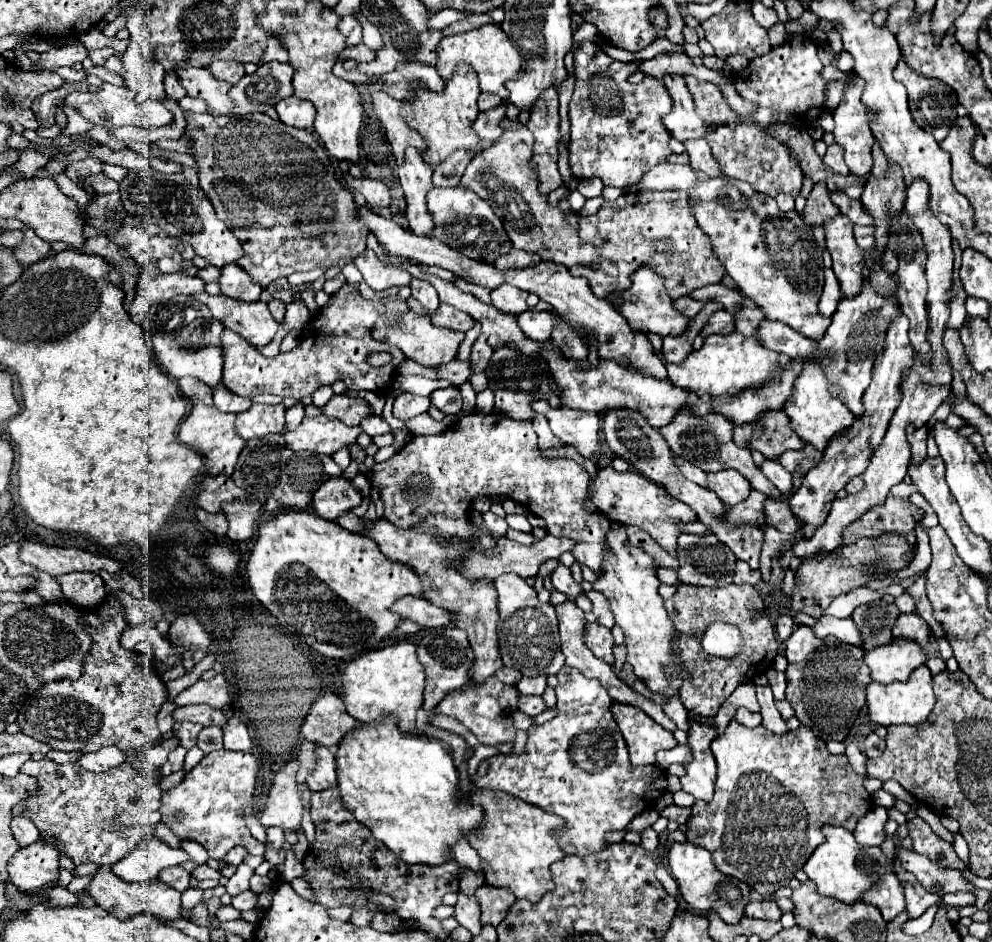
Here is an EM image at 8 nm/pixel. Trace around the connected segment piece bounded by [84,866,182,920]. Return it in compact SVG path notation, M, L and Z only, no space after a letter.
M100 866L100 870L94 872L92 882L84 888L84 892L98 904L102 906L106 912L110 912L112 916L120 916L124 920L124 916L130 914L138 914L138 912L148 912L154 914L162 920L174 920L180 918L180 892L174 892L174 888L162 884L160 880L152 880L152 882L142 882L142 884L130 884L120 880L112 870L106 870L104 866Z

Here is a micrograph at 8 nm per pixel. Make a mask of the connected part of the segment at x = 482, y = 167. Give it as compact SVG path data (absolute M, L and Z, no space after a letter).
M502 118L500 126L504 128L502 136L486 150L478 152L468 164L460 186L476 192L482 200L490 202L496 216L502 220L514 248L534 252L542 260L554 260L564 266L572 264L588 264L592 268L598 266L600 252L592 244L580 242L578 236L578 218L580 214L562 214L558 206L548 206L546 196L538 192L536 172L528 166L532 156L534 136L520 122L512 122Z

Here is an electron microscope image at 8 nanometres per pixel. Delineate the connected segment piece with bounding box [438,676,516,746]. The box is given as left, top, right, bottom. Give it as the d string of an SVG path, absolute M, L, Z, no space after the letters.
M492 676L492 678L486 680L482 686L468 686L464 692L456 692L456 694L446 696L446 698L438 704L438 708L440 708L442 714L458 718L472 734L478 736L478 740L480 740L482 744L492 744L492 746L496 746L496 744L500 744L500 742L514 740L514 736L516 736L516 730L514 730L514 726L512 726L510 714L506 714L506 712L498 706L498 702L496 702L502 688L504 688L504 684L502 684L496 676Z

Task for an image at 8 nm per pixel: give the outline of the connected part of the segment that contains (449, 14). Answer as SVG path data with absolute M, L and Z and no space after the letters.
M447 8L437 12L437 14L430 18L428 28L431 30L443 30L446 26L466 17L468 17L468 15L464 14L464 12L457 12L456 10Z

